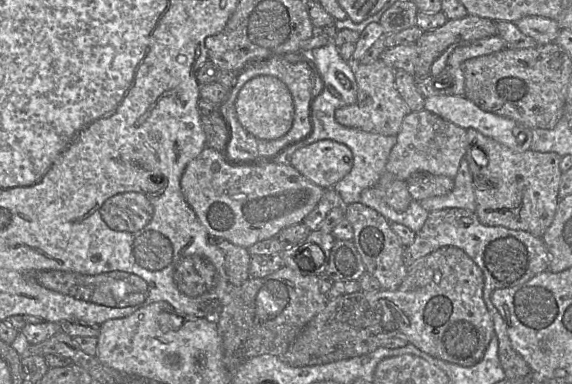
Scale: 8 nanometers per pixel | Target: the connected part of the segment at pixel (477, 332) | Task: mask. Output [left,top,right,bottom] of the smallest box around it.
[281,246,495,367]

